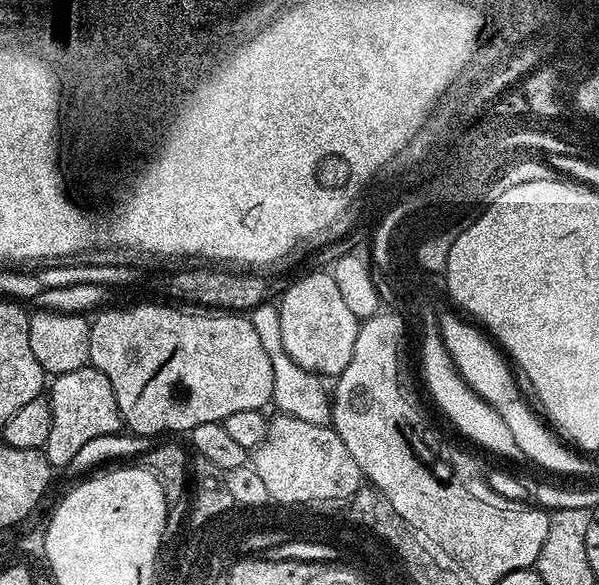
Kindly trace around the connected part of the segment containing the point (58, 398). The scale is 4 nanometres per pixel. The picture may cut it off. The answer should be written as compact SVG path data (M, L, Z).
M92 365L56 376L48 388L47 398L51 409L51 433L45 442L43 454L54 469L68 468L75 453L79 453L79 449L83 449L87 441L95 441L95 437L115 435L122 430L115 389L111 389L111 381L107 381L104 373Z

